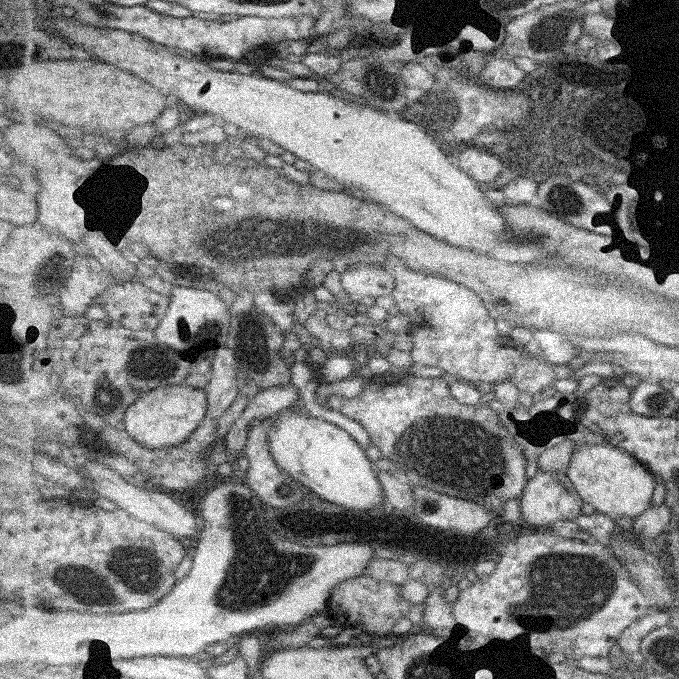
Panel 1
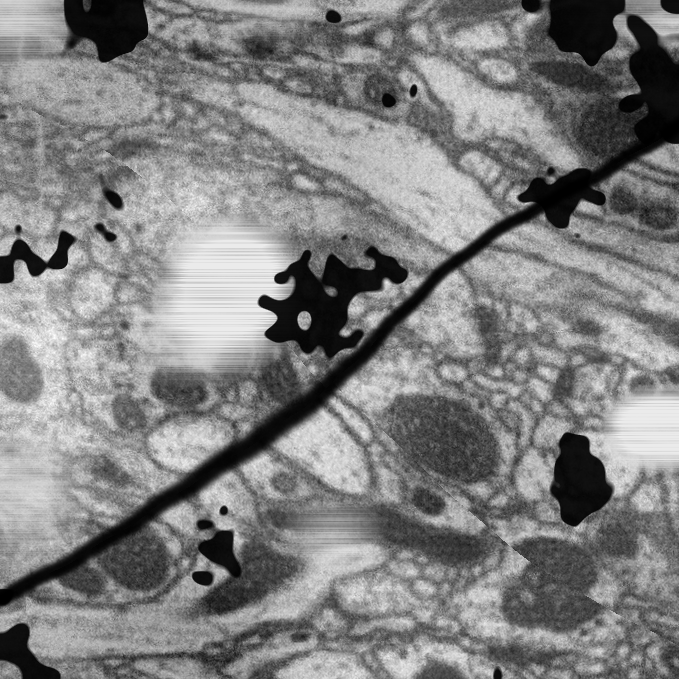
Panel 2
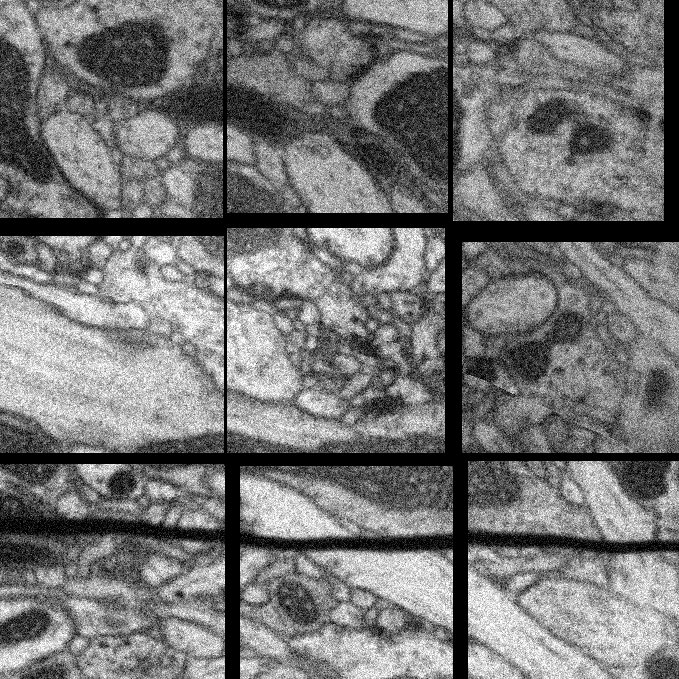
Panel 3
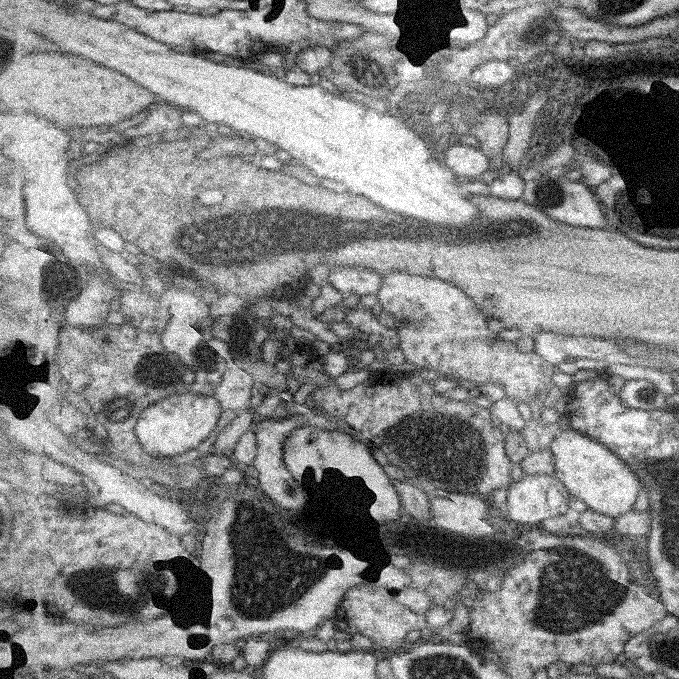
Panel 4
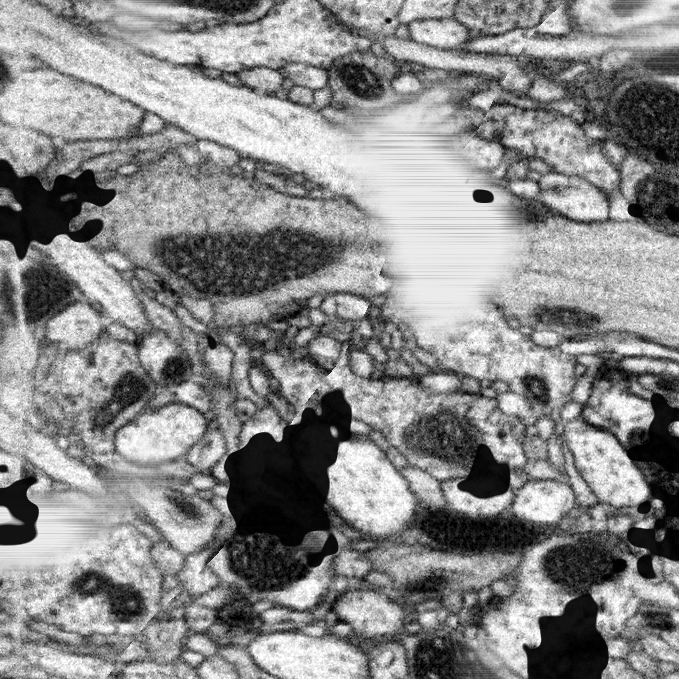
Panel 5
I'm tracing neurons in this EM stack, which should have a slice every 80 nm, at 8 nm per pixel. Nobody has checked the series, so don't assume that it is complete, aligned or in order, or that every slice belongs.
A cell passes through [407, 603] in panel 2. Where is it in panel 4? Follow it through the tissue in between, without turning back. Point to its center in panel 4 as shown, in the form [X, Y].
[370, 610]

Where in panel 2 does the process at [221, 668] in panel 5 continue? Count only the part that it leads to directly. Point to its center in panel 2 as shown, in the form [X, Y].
[296, 640]

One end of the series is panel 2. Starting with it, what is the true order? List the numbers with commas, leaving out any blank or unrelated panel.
2, 1, 4, 3, 5

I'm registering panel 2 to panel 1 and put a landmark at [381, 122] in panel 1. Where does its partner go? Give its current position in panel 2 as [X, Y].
[379, 123]

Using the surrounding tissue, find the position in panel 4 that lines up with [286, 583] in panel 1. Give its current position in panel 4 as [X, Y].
[296, 588]

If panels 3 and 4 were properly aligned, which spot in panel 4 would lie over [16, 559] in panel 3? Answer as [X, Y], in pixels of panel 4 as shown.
[632, 64]

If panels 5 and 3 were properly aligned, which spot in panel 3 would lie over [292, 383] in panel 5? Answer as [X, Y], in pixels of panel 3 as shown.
[357, 324]

